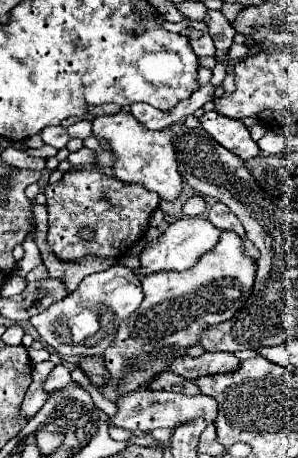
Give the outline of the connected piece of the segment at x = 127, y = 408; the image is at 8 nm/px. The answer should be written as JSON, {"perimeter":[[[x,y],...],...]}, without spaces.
{"perimeter":[[[133,391],[133,395],[119,395],[117,413],[107,419],[109,425],[129,429],[129,431],[153,431],[157,427],[177,427],[185,421],[203,417],[207,423],[213,423],[217,417],[217,401],[207,395],[181,395],[169,391]]]}

